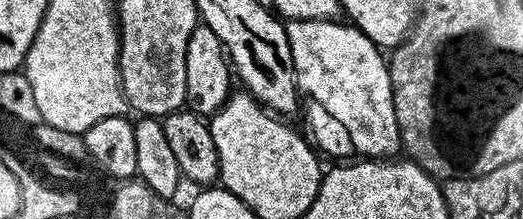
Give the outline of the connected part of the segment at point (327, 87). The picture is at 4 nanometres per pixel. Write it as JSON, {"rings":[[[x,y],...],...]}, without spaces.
{"rings":[[[292,19],[286,23],[289,49],[292,53],[294,75],[300,75],[302,87],[318,95],[350,134],[355,152],[363,158],[391,159],[402,149],[399,122],[396,121],[394,94],[391,87],[389,64],[381,48],[353,24],[331,19]]]}

